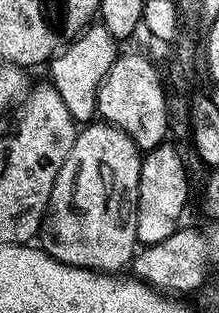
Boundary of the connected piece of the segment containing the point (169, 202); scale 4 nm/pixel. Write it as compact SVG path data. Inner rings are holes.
M165 141L141 158L136 198L136 240L143 246L157 244L179 228L188 201L190 185L183 157L171 142Z

